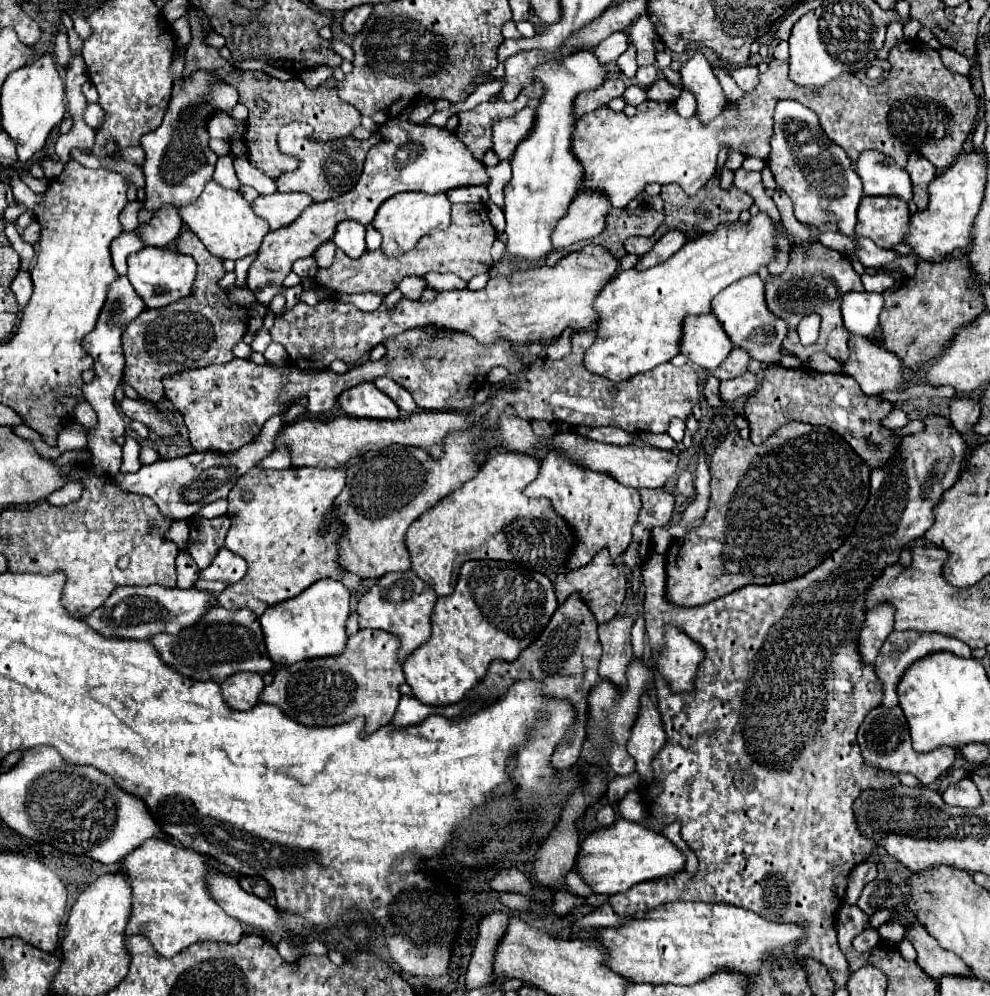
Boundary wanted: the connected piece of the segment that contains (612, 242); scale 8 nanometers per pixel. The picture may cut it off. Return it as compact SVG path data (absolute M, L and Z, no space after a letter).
M640 204L634 210L630 210L630 208L610 210L610 218L606 218L606 230L590 242L598 244L598 246L606 248L610 254L622 258L624 256L622 242L628 236L652 236L654 230L662 222L664 222L664 214L656 212L648 204Z

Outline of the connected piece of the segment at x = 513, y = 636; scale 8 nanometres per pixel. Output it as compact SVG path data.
M470 560L460 568L456 588L450 596L438 598L432 610L432 636L404 660L404 676L412 694L430 706L448 706L460 702L486 674L488 664L496 658L516 660L518 654L532 644L544 630L558 608L552 582L534 570L526 570L514 562L502 560Z

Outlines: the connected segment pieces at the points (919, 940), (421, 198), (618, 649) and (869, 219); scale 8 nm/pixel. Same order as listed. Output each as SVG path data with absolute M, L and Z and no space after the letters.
M912 922L912 928L906 928L904 938L908 938L918 954L918 966L930 974L930 978L938 980L942 976L972 976L970 968L952 952L942 950L938 942L926 932L922 924Z
M406 192L392 196L390 202L384 202L378 208L378 214L374 216L372 226L382 234L382 252L386 256L400 256L408 250L412 250L422 236L426 236L432 230L446 230L450 224L450 202L446 194L438 192L434 196L430 194L418 194L418 192Z
M616 616L608 624L598 626L598 638L602 642L600 658L600 680L614 682L616 686L626 686L626 668L632 662L632 644L630 644L632 618Z
M864 196L858 206L856 234L870 238L878 248L902 242L910 224L910 210L902 198Z

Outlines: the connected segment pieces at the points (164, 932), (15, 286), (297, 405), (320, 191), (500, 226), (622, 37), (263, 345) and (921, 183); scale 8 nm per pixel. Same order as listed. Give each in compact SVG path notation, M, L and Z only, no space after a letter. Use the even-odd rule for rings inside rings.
M150 838L142 842L142 846L134 848L114 872L126 876L132 886L132 912L126 926L126 936L146 936L160 956L172 958L200 940L220 940L234 944L242 938L240 922L222 912L222 908L218 908L218 904L206 892L208 872L226 870L210 864L198 852L166 840Z
M20 270L18 276L14 278L12 282L12 292L16 294L16 300L20 306L26 306L26 302L30 300L32 296L32 280L30 280L30 274L26 270Z
M304 396L300 398L300 400L297 400L294 404L292 404L292 406L289 407L288 411L285 414L282 414L284 426L292 423L296 417L302 415L303 413L306 413L306 404L307 400Z
M290 122L278 132L278 148L288 156L296 156L300 160L300 166L294 172L286 172L278 176L276 184L278 184L278 192L304 192L304 194L310 194L314 202L324 202L352 190L362 174L362 166L368 150L374 144L382 142L382 134L378 132L372 134L372 138L368 140L356 140L352 136L346 136L326 144L306 140L306 136L310 134L312 134L312 126L302 122Z
M491 201L488 202L488 217L492 226L496 228L496 232L502 234L502 232L504 232L504 214L502 214L502 210Z
M614 32L594 48L594 54L598 54L598 60L602 64L608 64L614 62L626 48L628 48L626 32Z
M262 327L256 334L254 341L251 344L251 348L255 352L264 353L269 344L272 342L269 331Z
M918 152L910 154L908 164L906 164L906 172L912 178L912 192L914 192L914 204L918 206L918 210L924 210L928 206L928 184L934 180L936 176L936 168L926 162L926 158L922 158Z

